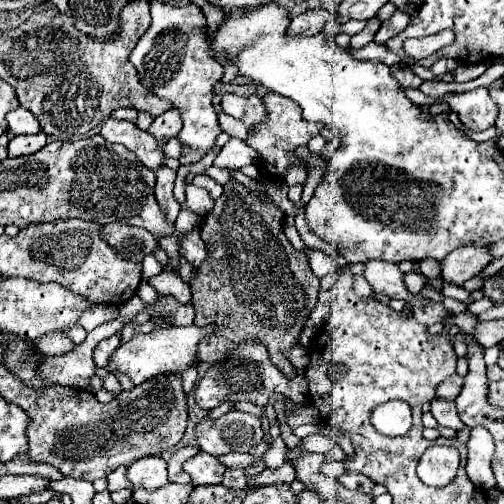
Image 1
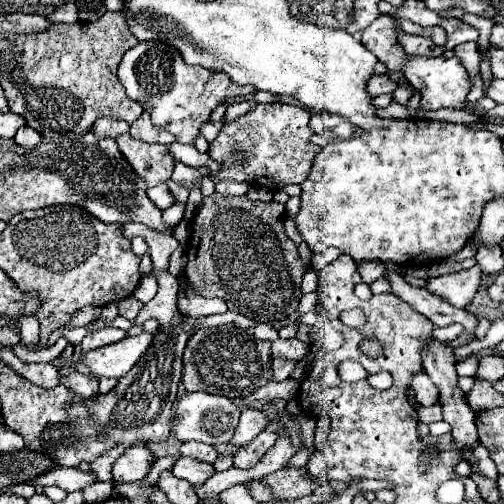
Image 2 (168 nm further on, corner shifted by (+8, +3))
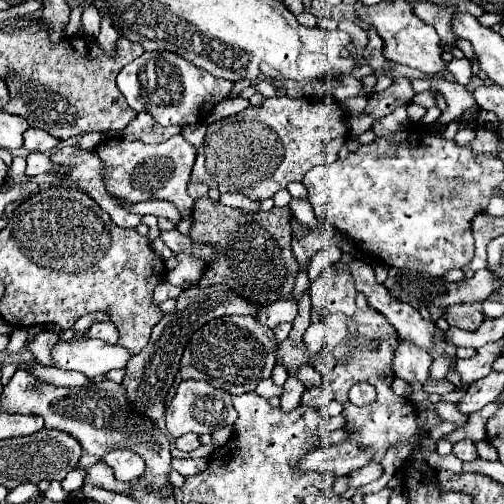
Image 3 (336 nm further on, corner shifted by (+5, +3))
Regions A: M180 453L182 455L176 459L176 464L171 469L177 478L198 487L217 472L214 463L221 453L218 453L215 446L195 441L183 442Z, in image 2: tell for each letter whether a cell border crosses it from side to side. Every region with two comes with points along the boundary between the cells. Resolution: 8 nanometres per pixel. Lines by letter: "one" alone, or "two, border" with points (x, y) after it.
A: two, border (181, 455), (200, 459), (213, 465)

